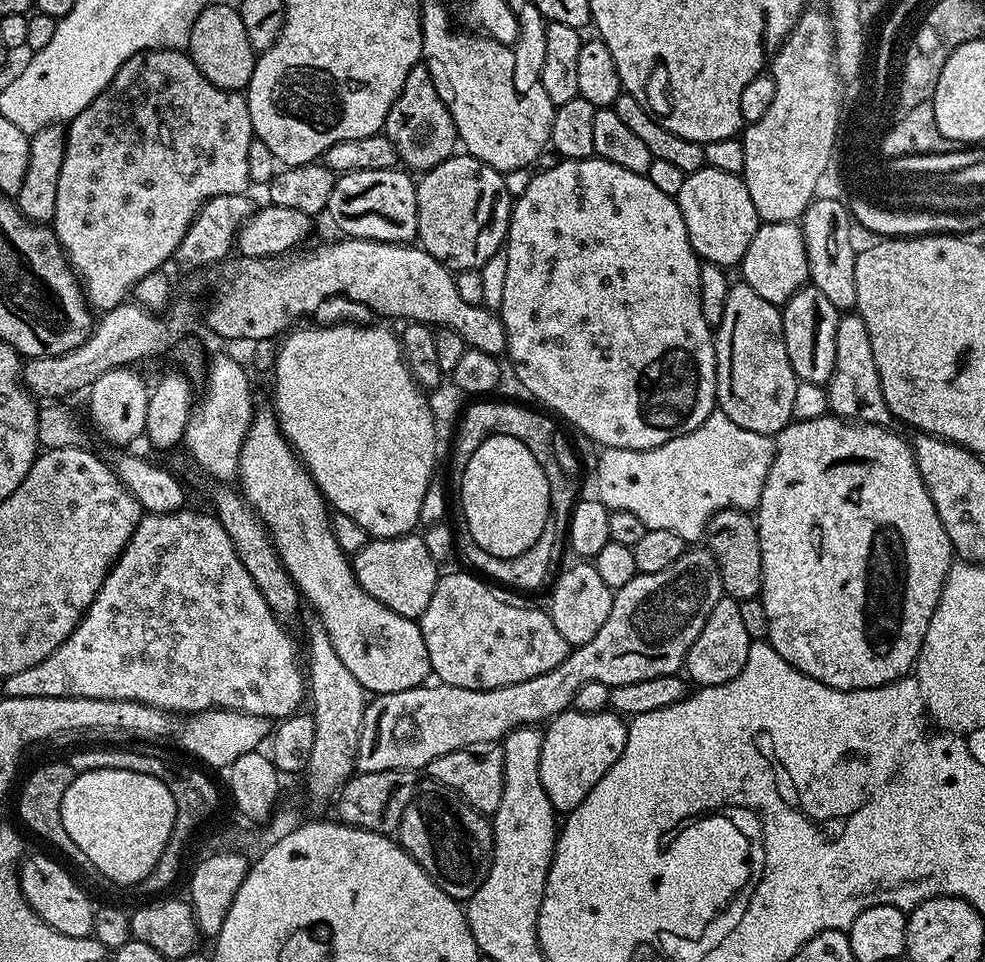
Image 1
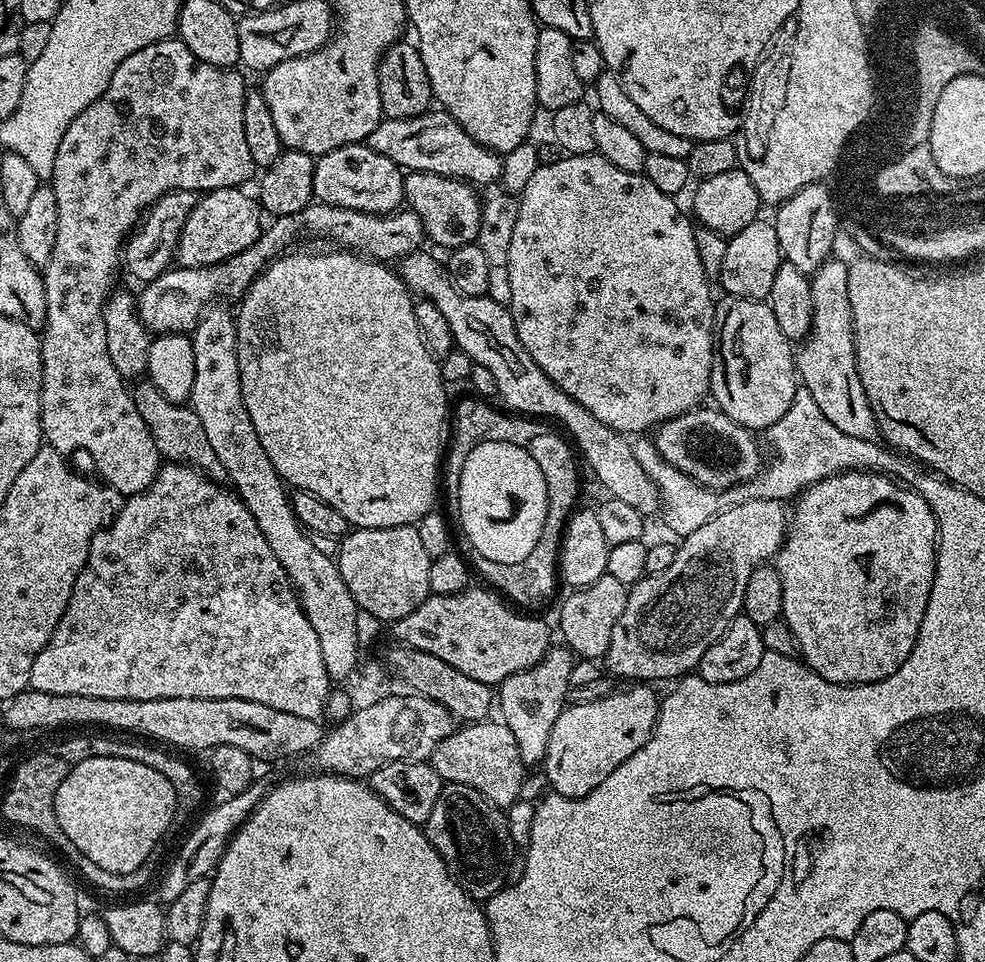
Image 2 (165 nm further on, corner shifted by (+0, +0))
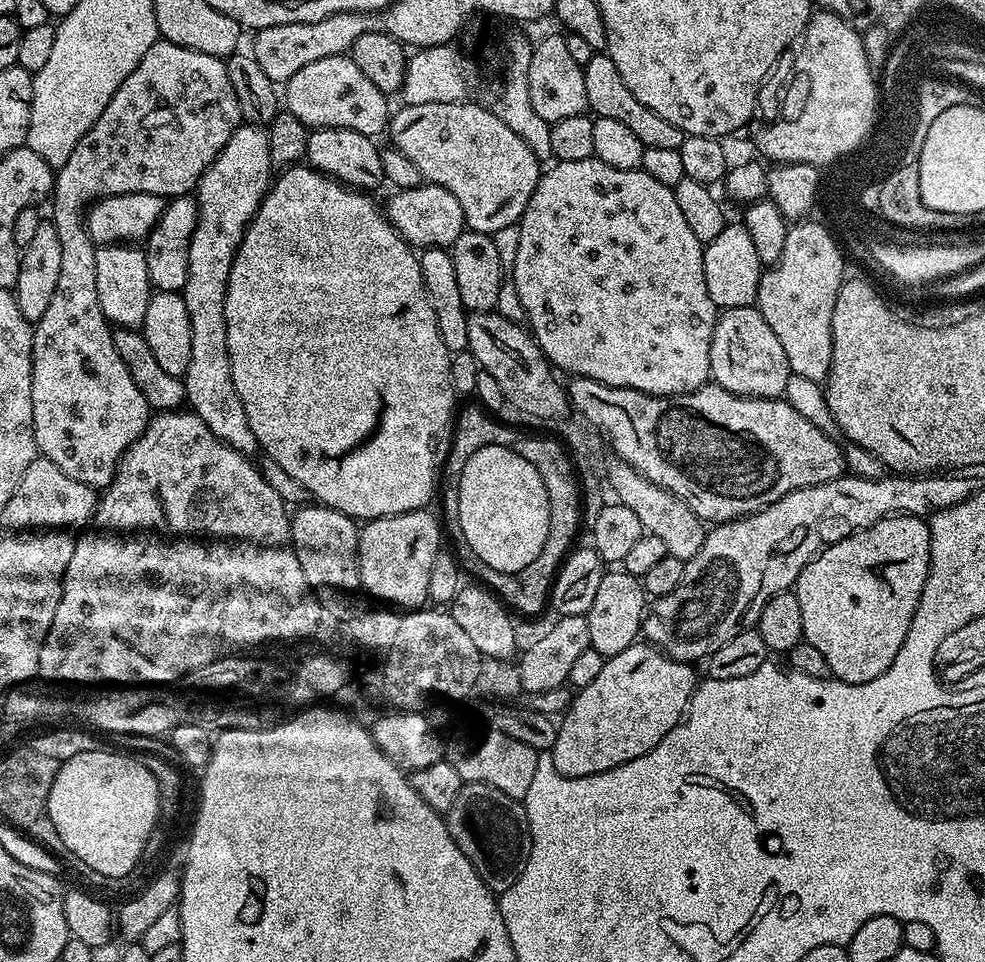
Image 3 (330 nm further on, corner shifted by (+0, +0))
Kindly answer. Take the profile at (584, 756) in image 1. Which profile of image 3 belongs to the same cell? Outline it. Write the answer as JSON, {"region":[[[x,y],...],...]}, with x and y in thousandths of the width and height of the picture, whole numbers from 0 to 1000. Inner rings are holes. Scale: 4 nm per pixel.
{"region":[[[657,667],[644,668],[631,676],[631,680],[616,683],[603,709],[582,722],[581,731],[568,749],[564,770],[558,779],[562,800],[566,800],[569,807],[579,809],[602,807],[664,780],[664,775],[668,775],[668,771],[672,771],[672,767],[684,759],[698,738],[698,731],[709,710],[709,702],[703,694],[706,693],[702,689],[683,686]]]}

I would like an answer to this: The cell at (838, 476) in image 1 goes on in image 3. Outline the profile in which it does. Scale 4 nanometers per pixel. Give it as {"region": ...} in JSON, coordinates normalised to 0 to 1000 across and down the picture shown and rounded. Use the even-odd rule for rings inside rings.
{"region":[[[917,534],[902,536],[849,565],[840,567],[812,594],[806,614],[814,634],[816,665],[839,684],[839,692],[843,692],[848,706],[874,711],[904,696],[908,684],[912,684],[912,676],[916,676],[916,667],[920,667],[924,647],[942,604],[945,558],[941,540]]]}

